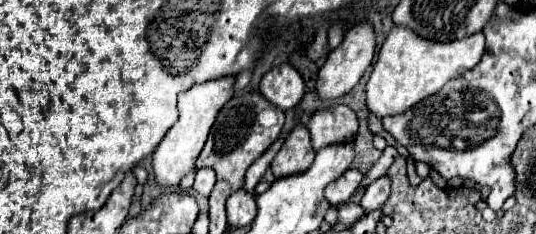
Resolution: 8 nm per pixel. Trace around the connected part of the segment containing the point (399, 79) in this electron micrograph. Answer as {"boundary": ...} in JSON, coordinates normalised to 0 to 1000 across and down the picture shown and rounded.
{"boundary":[[[733,115],[707,218],[703,269],[696,278],[692,329],[681,372],[681,449],[688,483],[696,483],[707,509],[722,491],[748,491],[774,440],[797,423],[800,406],[812,406],[841,338],[886,286],[901,244],[901,209],[905,209],[901,141],[886,141],[860,175],[812,184],[785,167],[759,115]]]}

